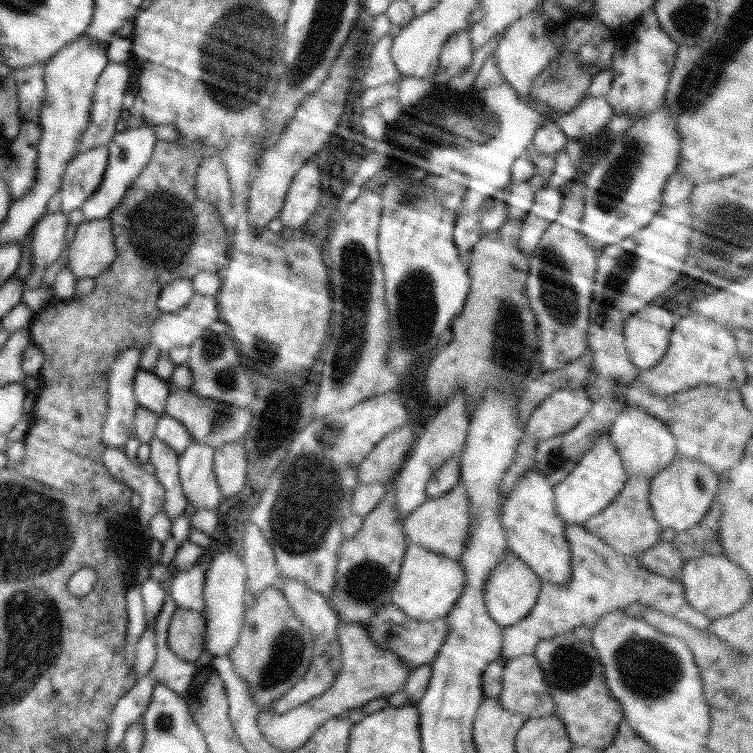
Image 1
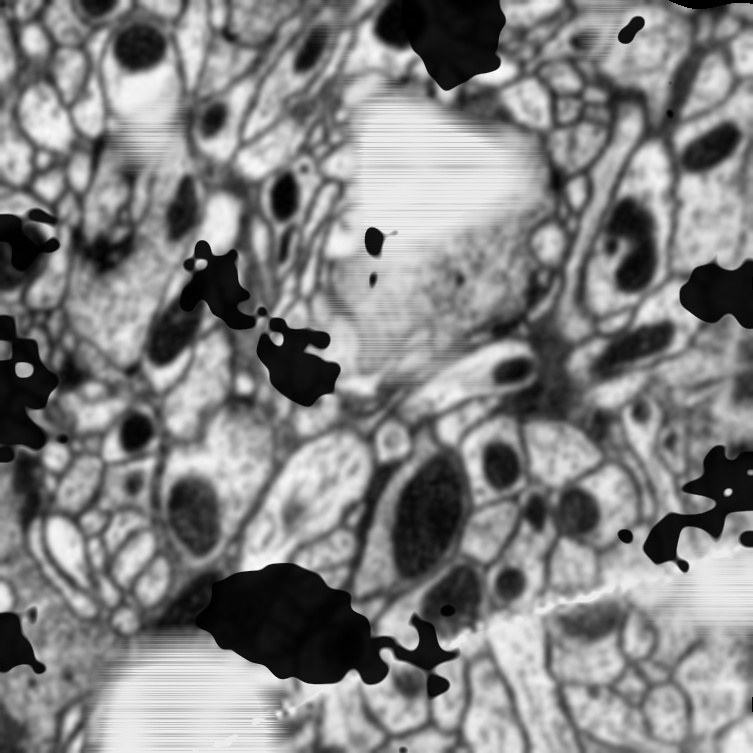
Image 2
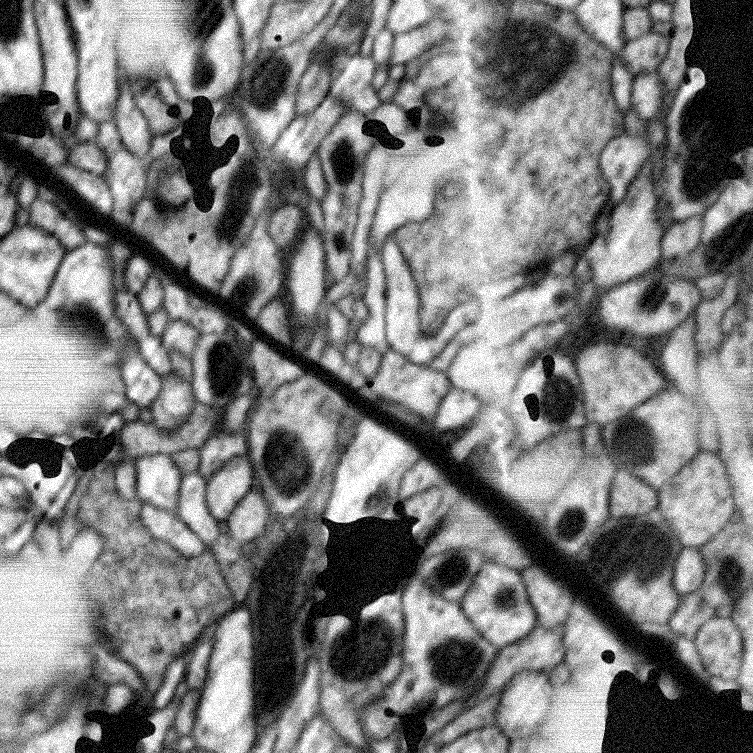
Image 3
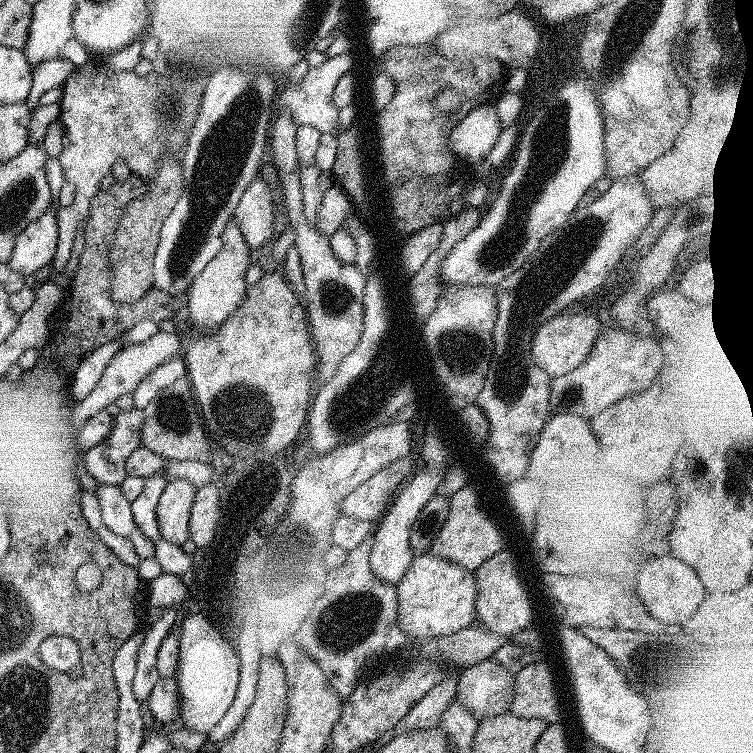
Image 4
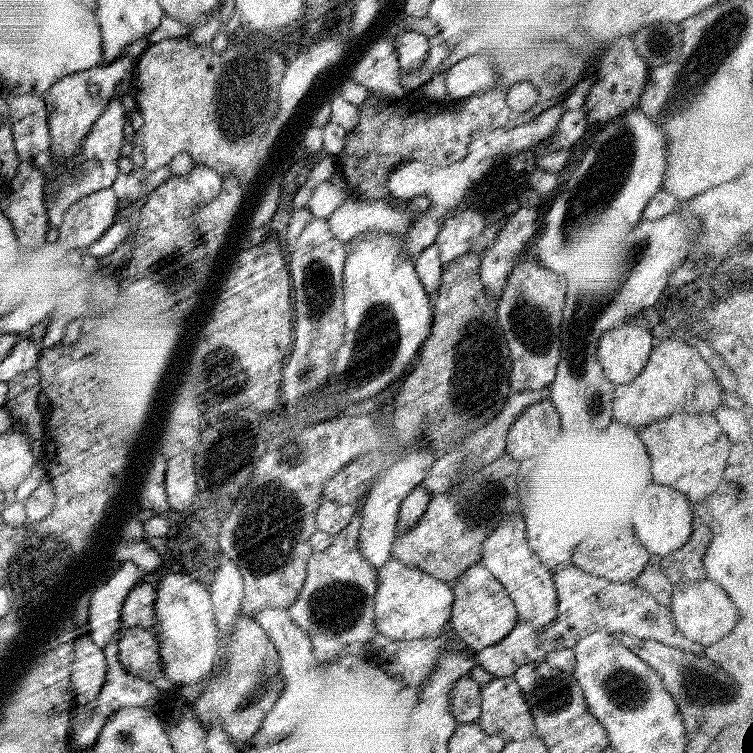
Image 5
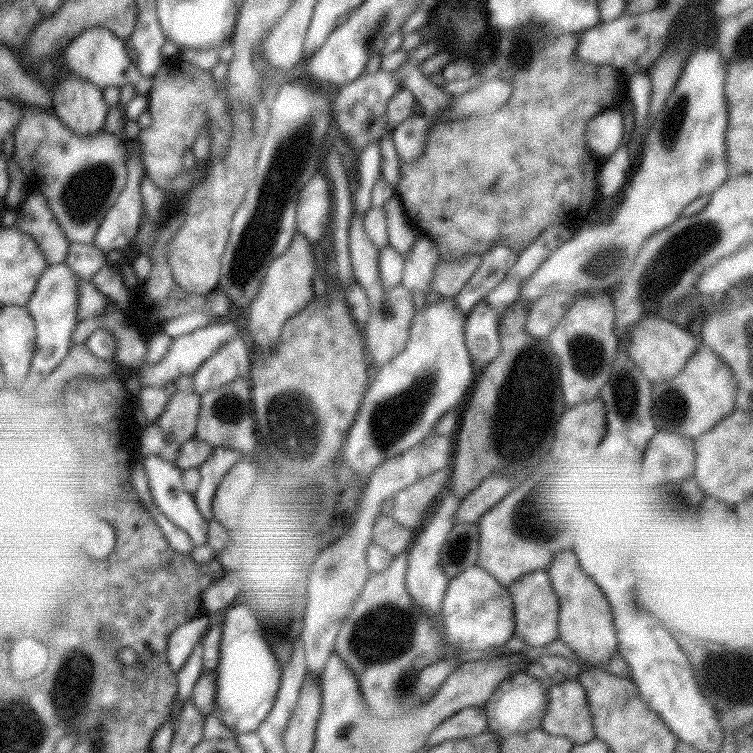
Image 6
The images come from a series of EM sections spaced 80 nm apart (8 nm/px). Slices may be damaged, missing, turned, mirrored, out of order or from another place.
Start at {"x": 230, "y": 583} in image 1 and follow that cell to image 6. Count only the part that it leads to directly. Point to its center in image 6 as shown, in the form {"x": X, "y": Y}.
{"x": 248, "y": 680}

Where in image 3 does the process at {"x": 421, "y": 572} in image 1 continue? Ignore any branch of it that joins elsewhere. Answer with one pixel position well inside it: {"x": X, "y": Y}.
{"x": 497, "y": 603}

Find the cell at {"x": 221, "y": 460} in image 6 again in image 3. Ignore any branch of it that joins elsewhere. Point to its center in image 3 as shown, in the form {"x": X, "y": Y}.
{"x": 220, "y": 447}

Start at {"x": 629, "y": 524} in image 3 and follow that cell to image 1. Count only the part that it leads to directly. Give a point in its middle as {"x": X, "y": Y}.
{"x": 627, "y": 525}

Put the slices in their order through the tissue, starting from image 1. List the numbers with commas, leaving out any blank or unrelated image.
1, 5, 4, 6, 2, 3

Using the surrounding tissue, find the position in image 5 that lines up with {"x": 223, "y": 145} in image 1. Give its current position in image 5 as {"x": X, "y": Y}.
{"x": 233, "y": 188}

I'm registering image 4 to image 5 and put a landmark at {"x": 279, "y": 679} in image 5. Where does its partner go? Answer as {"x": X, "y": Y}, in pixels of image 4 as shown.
{"x": 297, "y": 696}

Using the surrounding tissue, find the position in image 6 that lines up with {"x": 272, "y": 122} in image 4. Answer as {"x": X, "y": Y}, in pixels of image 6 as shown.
{"x": 338, "y": 126}

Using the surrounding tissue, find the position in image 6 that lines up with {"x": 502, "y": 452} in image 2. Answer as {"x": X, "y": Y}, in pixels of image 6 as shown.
{"x": 590, "y": 349}

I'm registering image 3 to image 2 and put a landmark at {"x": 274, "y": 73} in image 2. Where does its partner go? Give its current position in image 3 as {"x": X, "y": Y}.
{"x": 329, "y": 29}

